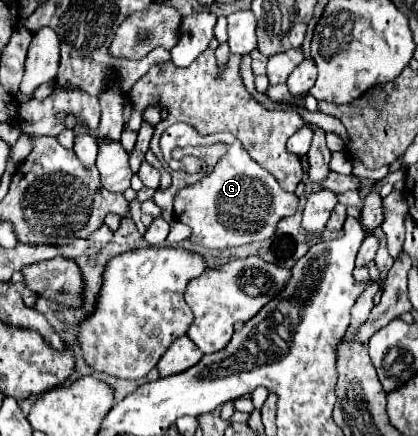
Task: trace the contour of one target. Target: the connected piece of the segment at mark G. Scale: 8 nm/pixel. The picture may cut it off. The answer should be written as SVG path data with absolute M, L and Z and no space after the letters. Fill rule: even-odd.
M179 122L169 126L160 138L160 148L168 166L177 161L171 156L174 148L201 146L225 142L227 154L217 162L215 170L201 178L197 184L185 186L175 194L175 218L187 226L191 226L191 242L207 246L207 248L235 248L249 242L261 242L275 232L275 226L281 218L293 216L299 206L299 198L295 192L285 192L279 182L267 174L243 148L243 144L231 132L217 132L209 136L201 136L191 124Z

